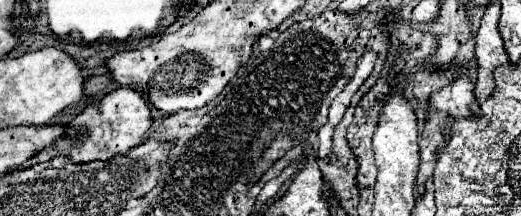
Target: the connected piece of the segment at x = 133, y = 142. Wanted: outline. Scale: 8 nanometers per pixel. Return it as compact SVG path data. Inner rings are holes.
M117 88L99 102L89 104L67 124L67 132L55 144L51 144L51 148L43 148L17 170L31 168L37 162L49 162L55 156L71 156L73 164L87 164L91 160L111 160L117 154L127 154L131 148L139 146L145 140L145 134L149 134L151 122L151 110L141 98L141 94L133 88Z

